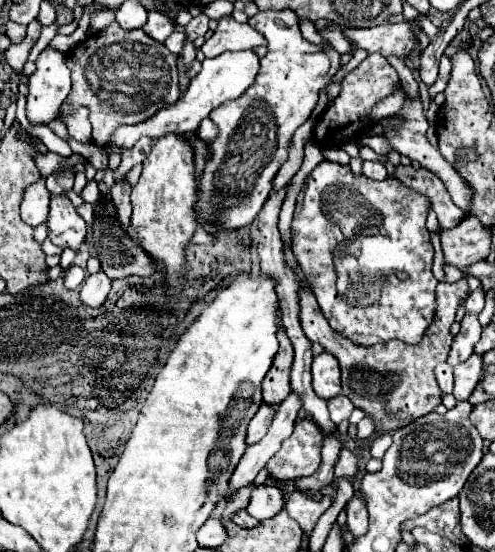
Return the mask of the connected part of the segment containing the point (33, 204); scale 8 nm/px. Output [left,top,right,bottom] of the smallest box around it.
[21,179,49,227]

